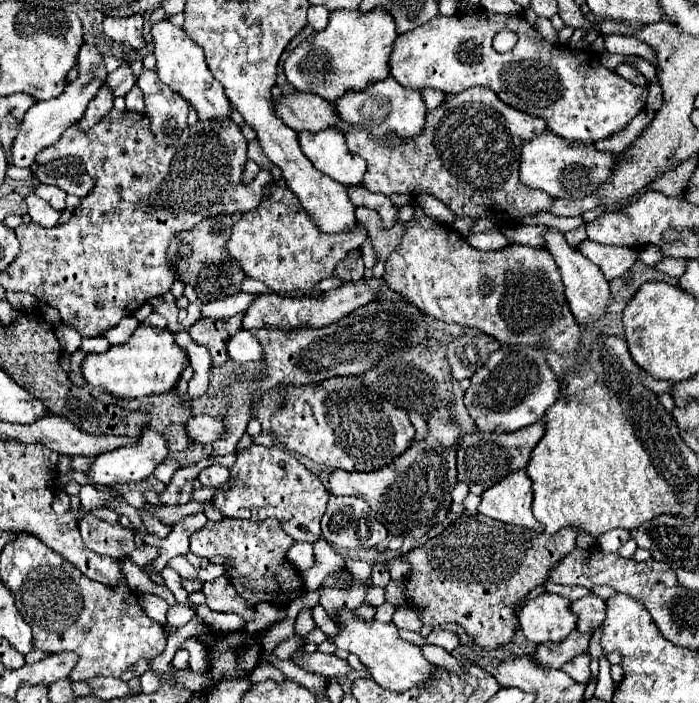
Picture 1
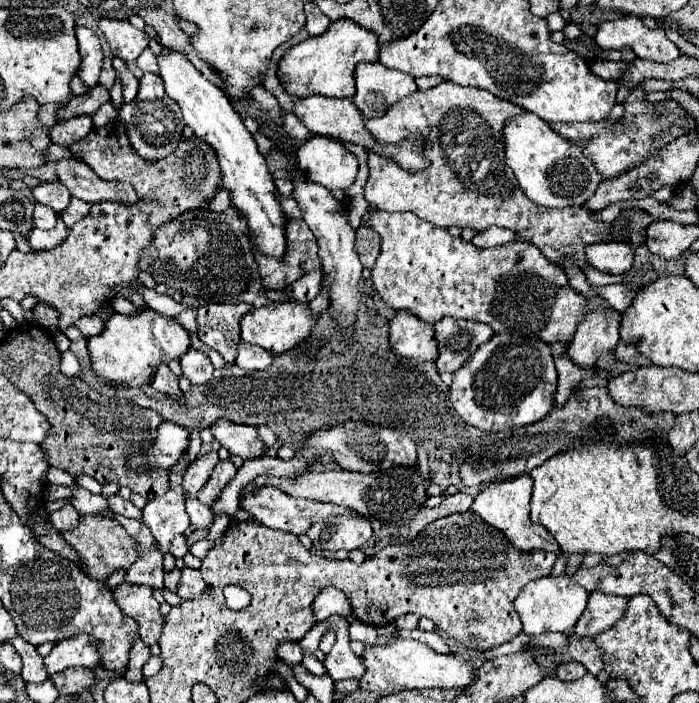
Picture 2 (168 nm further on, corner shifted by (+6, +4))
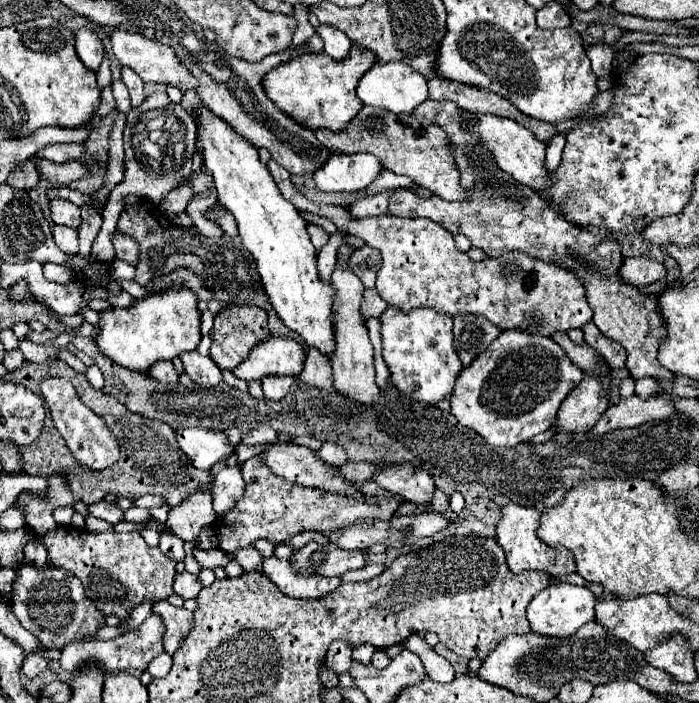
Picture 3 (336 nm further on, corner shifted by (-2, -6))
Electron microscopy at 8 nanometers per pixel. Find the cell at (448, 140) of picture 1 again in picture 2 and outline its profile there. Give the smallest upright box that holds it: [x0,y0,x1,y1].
[364,81,610,271]

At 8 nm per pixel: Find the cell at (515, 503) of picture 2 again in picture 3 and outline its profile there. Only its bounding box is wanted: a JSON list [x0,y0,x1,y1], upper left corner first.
[496,503,576,577]

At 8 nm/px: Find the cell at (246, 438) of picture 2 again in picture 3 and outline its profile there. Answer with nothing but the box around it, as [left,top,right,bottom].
[262,443,362,495]

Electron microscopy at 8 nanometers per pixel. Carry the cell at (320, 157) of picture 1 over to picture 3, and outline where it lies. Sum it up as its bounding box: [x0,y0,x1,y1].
[314,153,382,191]

